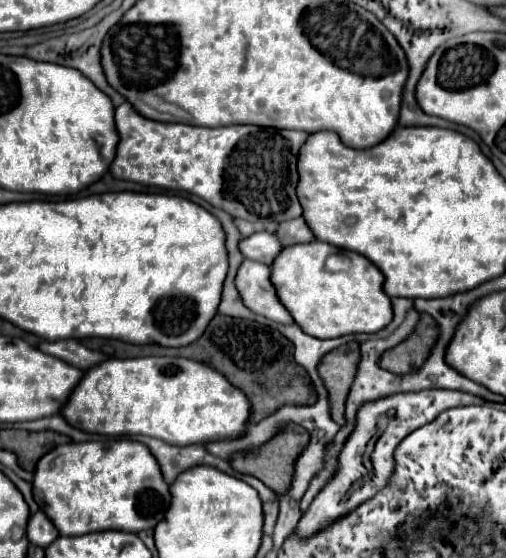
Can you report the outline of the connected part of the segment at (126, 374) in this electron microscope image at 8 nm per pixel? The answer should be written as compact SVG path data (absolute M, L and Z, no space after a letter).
M109 358L85 370L67 408L59 412L71 426L103 436L153 436L167 444L189 446L237 438L249 418L249 400L207 364L175 358Z

